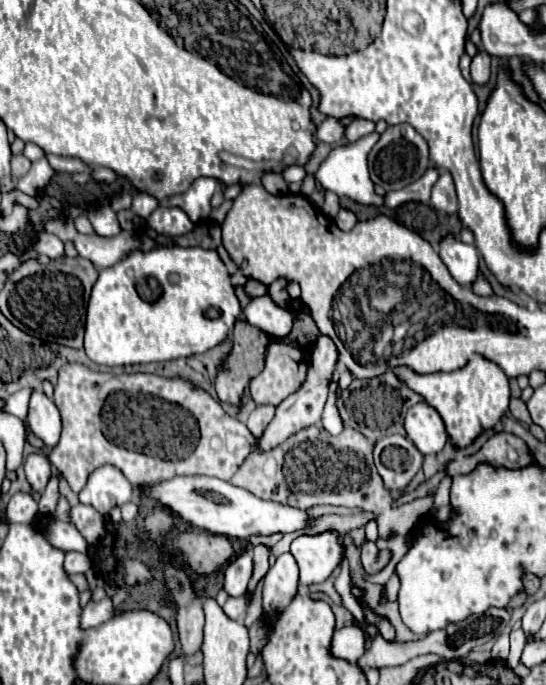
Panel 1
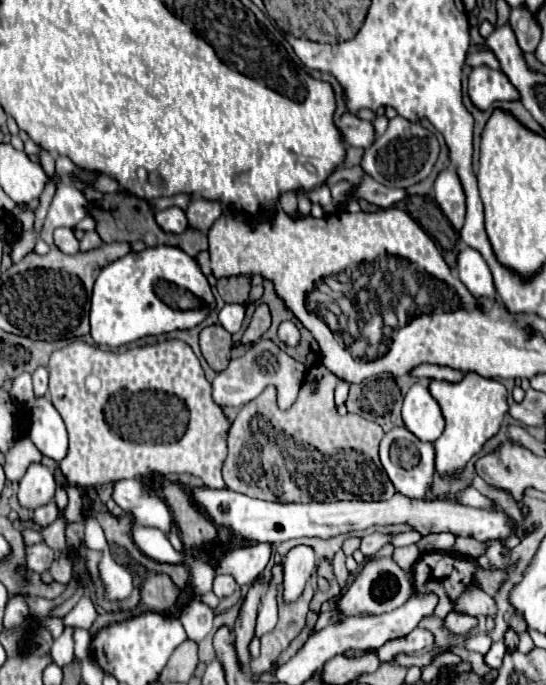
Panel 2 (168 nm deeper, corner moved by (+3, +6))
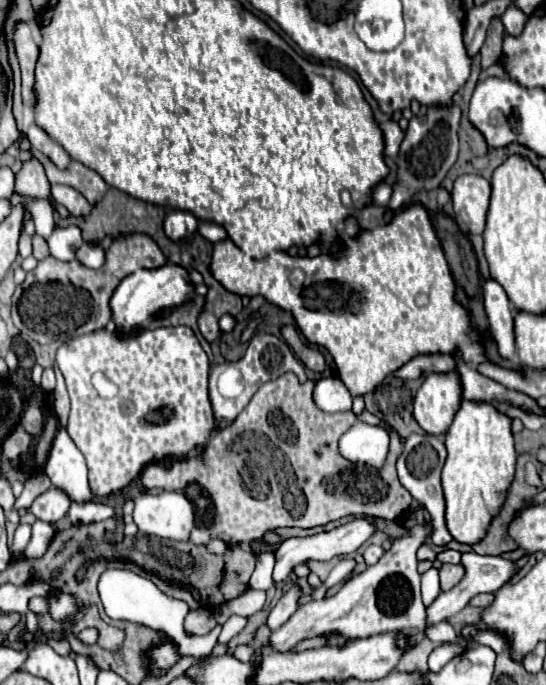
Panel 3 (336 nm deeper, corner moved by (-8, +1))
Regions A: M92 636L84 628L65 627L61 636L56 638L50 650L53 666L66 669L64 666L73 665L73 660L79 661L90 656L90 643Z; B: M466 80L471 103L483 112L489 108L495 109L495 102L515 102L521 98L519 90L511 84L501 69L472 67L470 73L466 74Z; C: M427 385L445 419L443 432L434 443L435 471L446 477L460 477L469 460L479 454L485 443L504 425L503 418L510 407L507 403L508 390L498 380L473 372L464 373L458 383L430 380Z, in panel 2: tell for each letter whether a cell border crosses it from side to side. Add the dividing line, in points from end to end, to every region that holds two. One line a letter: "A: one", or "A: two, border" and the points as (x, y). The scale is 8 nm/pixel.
A: two, border (74, 628), (72, 631), (72, 652), (76, 658)
B: one
C: one

